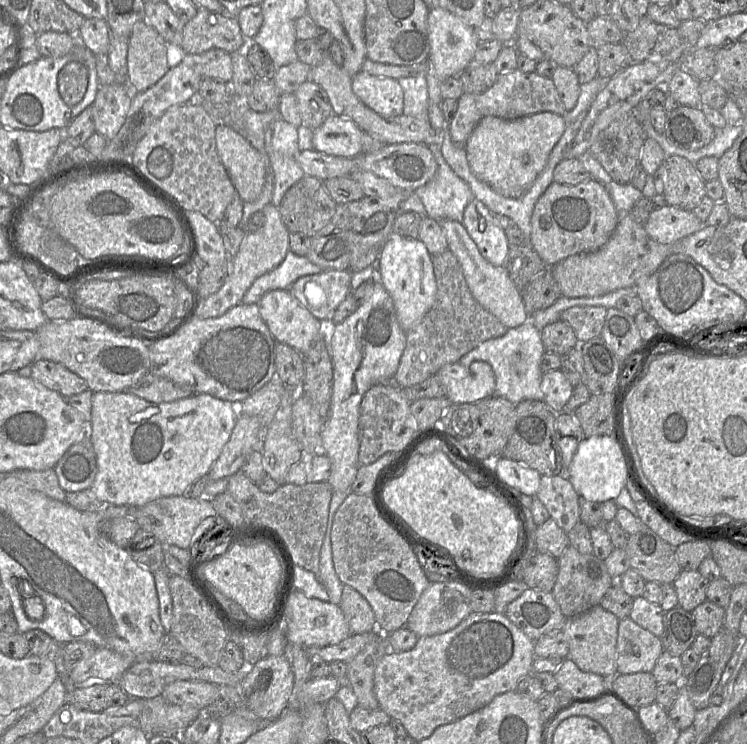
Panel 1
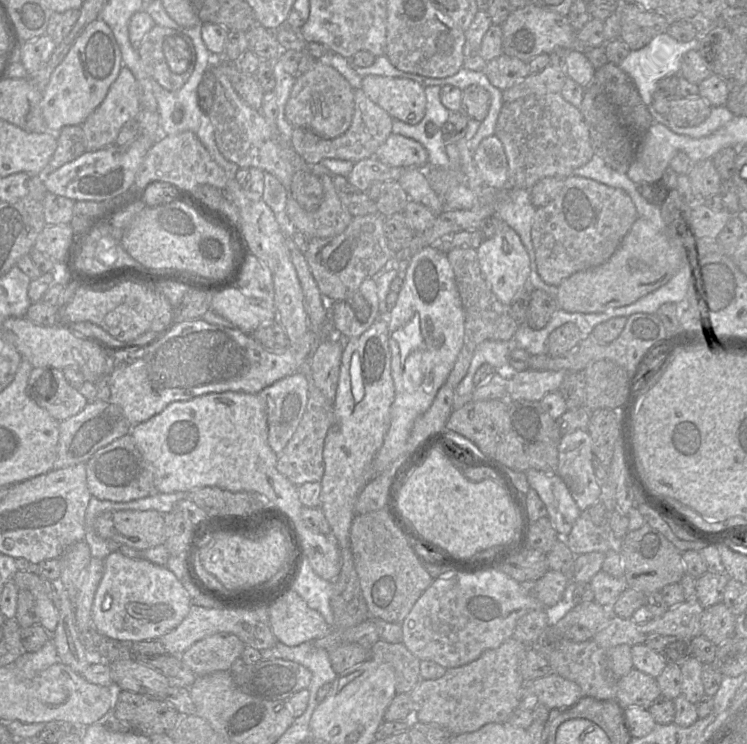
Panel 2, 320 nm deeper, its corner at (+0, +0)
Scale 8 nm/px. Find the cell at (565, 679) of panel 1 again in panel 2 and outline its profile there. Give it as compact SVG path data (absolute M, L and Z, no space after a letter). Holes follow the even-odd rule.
M554 672L527 684L533 689L540 703L551 709L566 709L584 697L581 687Z

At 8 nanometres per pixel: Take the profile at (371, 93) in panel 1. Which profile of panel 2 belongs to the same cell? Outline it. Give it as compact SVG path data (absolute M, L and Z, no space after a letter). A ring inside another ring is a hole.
M367 75L362 78L359 89L363 90L373 103L386 111L392 121L416 125L425 115L424 88L414 81Z

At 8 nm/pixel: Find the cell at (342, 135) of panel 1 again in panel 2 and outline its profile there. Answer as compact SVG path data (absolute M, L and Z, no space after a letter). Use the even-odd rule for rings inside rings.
M391 134L374 157L381 163L399 168L428 168L428 152L417 141Z

